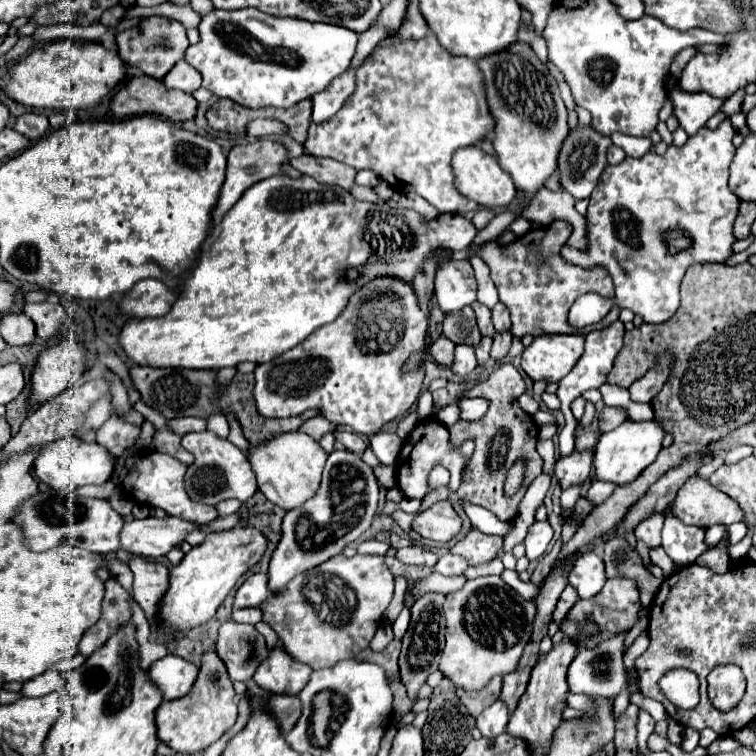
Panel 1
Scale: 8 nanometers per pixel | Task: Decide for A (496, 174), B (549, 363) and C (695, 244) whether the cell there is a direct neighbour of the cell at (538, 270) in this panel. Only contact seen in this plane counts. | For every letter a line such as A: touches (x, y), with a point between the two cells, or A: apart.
A: apart
B: touches (561, 333)
C: touches (588, 270)

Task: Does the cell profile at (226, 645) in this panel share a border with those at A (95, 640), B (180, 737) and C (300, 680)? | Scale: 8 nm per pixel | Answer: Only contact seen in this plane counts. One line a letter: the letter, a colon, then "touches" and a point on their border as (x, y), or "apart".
A: apart
B: touches (224, 664)
C: touches (260, 664)

